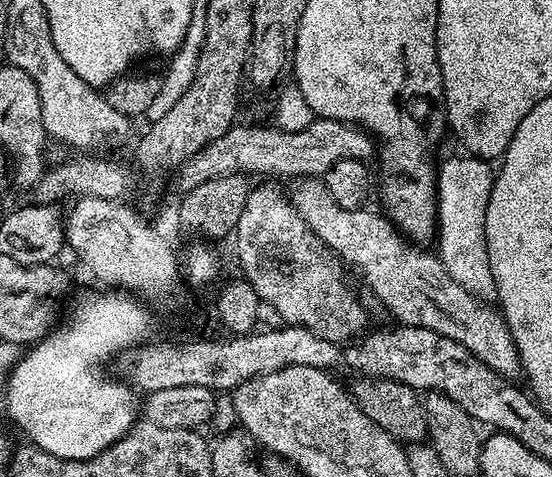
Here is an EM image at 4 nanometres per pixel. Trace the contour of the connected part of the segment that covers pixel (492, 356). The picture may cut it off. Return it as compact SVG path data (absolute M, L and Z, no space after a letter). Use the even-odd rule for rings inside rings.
M304 177L299 180L296 192L290 198L306 225L316 234L317 240L331 252L337 251L356 267L364 283L384 302L384 307L406 327L420 327L423 323L448 333L448 339L458 337L466 341L464 347L480 362L505 377L520 375L520 354L511 345L510 333L503 314L495 306L483 303L478 297L466 293L442 265L439 254L419 251L397 228L391 219L379 210L342 209L330 197L323 178Z

